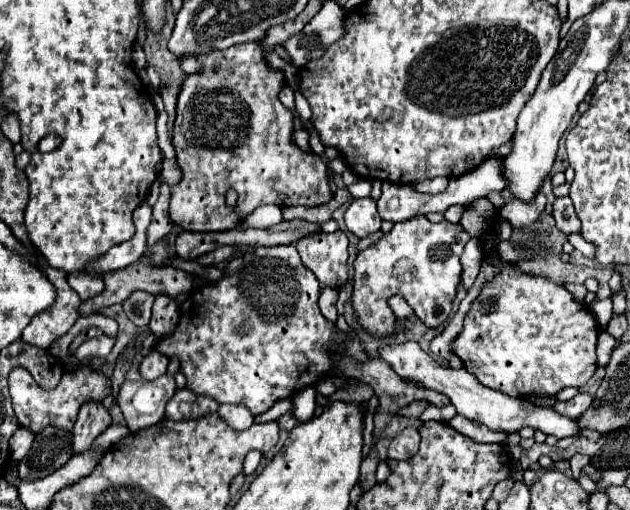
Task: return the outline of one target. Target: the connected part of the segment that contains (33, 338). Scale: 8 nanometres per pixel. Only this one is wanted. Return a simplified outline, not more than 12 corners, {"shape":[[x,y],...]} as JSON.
{"shape":[[44,268],[58,298],[32,318],[22,340],[50,348],[78,320],[82,300],[68,286],[66,272]]}

